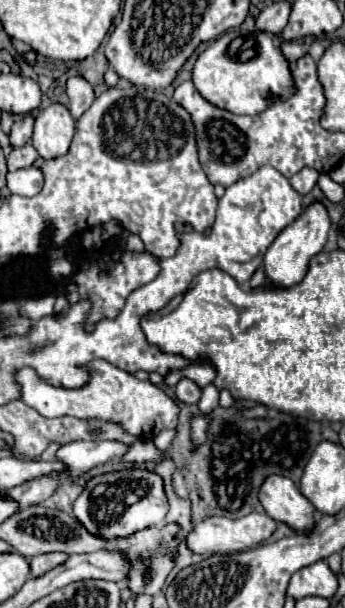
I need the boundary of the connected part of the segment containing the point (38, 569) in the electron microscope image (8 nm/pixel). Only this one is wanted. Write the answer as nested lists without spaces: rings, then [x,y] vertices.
[[[50,552],[50,554],[34,556],[30,560],[30,572],[32,572],[32,576],[44,576],[52,568],[64,564],[66,560],[68,560],[68,554],[64,554],[64,552]]]

